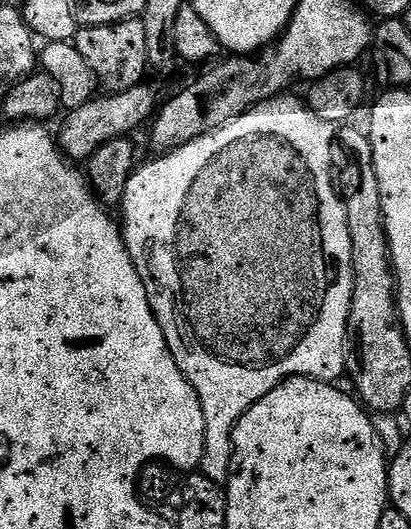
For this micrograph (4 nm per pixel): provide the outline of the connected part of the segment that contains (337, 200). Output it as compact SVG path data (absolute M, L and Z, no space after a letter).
M278 96L270 98L268 101L260 102L250 107L245 113L233 118L225 126L221 126L215 130L209 130L206 134L199 135L190 142L184 143L177 149L162 153L157 156L154 162L142 161L134 170L133 175L127 180L127 188L125 196L121 199L119 207L120 213L125 213L125 222L123 218L123 233L125 243L127 244L127 252L131 256L131 260L135 264L135 268L139 272L139 276L143 280L143 288L147 288L147 296L149 303L153 309L153 315L157 317L159 328L163 328L163 336L167 340L167 344L171 348L171 356L175 356L175 364L183 372L183 376L195 388L195 392L201 401L203 408L203 420L205 421L205 451L203 452L203 460L201 461L200 473L206 474L211 480L225 484L229 481L229 465L233 459L233 427L237 421L251 409L256 402L263 400L263 396L267 396L267 392L271 392L281 382L287 378L314 378L320 382L330 384L336 383L337 377L346 373L345 368L345 342L347 341L347 332L349 331L349 313L351 312L351 304L353 303L353 241L351 240L351 232L347 224L347 212L345 205L341 202L341 195L338 187L335 185L335 126L334 123L323 120L318 116L311 107L304 101L301 102L297 98L287 98L288 96Z

